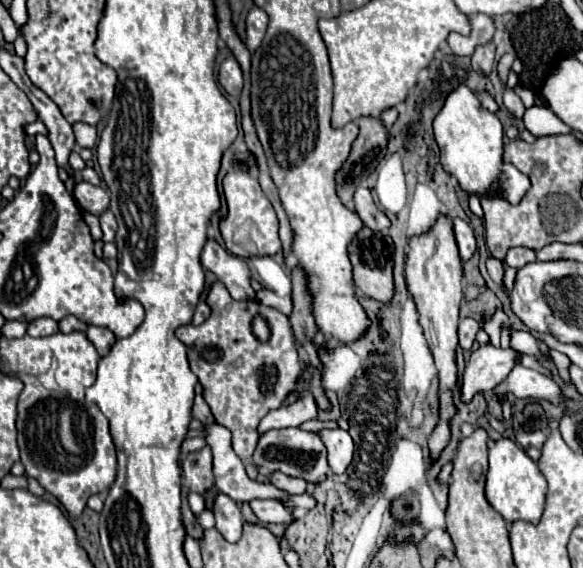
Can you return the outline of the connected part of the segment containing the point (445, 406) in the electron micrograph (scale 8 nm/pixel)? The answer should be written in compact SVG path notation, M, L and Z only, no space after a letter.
M439 215L435 225L409 239L409 253L405 261L405 279L409 293L415 299L417 311L419 311L419 323L425 331L427 343L431 347L441 387L439 387L439 399L441 399L441 421L435 427L435 431L429 437L429 449L431 457L437 459L441 449L449 441L449 417L455 413L453 395L451 389L457 385L457 367L455 367L455 347L457 347L457 321L459 321L459 301L461 301L461 279L463 279L463 267L459 259L459 251L455 247L455 235L453 225L447 215Z

